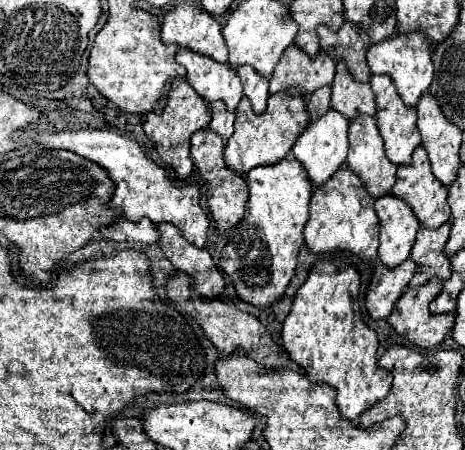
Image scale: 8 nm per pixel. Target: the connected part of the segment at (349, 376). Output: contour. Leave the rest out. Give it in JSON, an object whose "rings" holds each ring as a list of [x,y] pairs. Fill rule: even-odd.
{"rings":[[[337,259],[317,261],[315,267],[309,271],[307,281],[297,291],[297,297],[293,301],[293,307],[287,315],[287,319],[283,321],[283,331],[281,331],[283,349],[305,371],[309,381],[327,383],[337,391],[335,405],[339,407],[341,417],[347,421],[355,421],[365,409],[369,409],[371,405],[385,399],[391,389],[391,379],[393,379],[393,375],[389,375],[389,371],[385,371],[377,365],[375,353],[377,353],[379,341],[377,341],[375,331],[369,329],[361,321],[357,295],[359,295],[359,273],[355,267],[351,267],[343,261],[337,261]]]}

